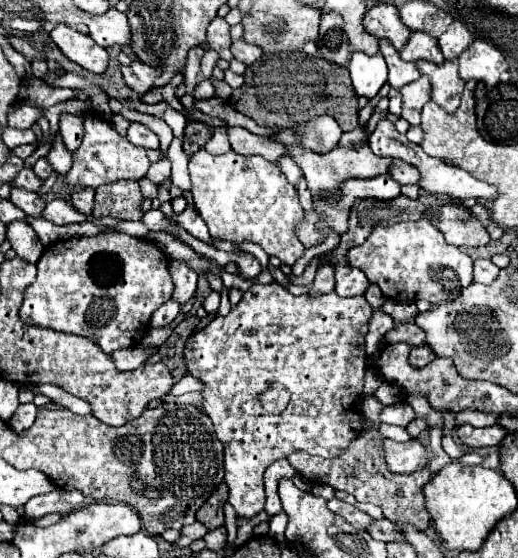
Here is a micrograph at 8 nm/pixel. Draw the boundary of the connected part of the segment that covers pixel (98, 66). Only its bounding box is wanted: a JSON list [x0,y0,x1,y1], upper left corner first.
[51,25,109,75]

